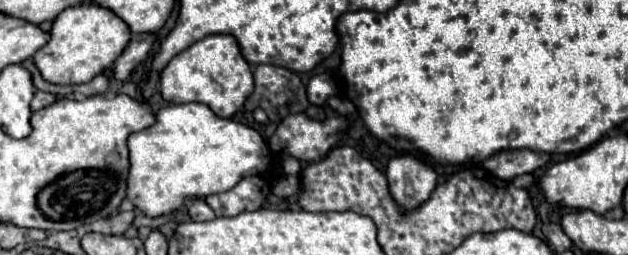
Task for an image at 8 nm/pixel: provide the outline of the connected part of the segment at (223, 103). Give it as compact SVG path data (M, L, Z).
M212 34L198 40L168 62L160 74L160 94L170 104L200 102L206 104L216 116L230 118L252 94L252 70L250 64L242 58L236 38L226 34Z

